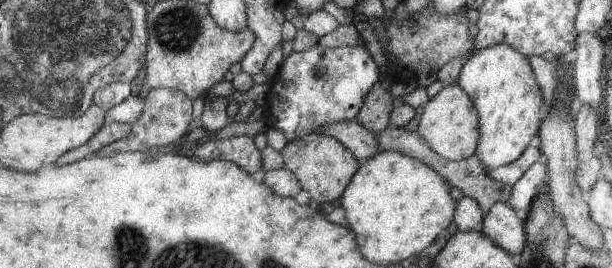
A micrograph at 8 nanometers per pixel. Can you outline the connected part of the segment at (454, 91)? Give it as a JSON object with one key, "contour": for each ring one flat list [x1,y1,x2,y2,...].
{"contour":[[461,85,444,86,429,100,419,120,419,133,445,159,464,160,478,153,480,117,474,99]]}

